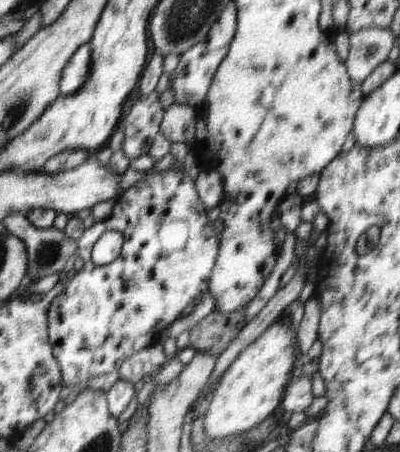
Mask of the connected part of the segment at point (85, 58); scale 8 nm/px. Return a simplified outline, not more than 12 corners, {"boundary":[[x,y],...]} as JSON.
{"boundary":[[92,43],[65,66],[61,96],[74,95],[92,72]]}

